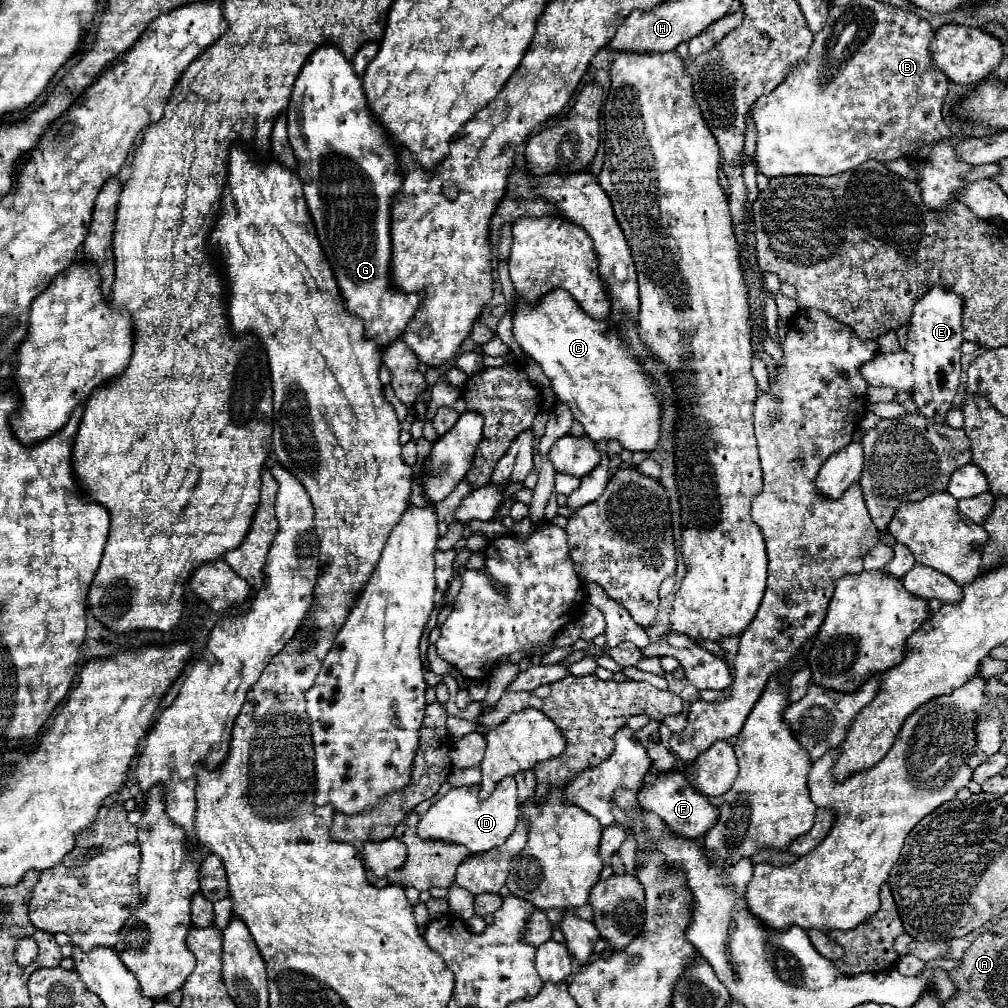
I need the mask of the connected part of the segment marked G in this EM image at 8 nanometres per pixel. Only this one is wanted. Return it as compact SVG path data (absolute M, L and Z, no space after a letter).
M330 43L320 45L306 59L296 77L286 117L304 197L346 307L364 319L368 337L386 347L400 337L422 299L420 293L394 291L388 283L390 201L402 183L396 171L396 149L368 111L362 79Z

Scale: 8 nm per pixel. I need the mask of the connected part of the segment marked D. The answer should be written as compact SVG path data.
M478 785L452 787L420 819L418 835L422 839L442 839L466 845L470 853L482 853L502 845L518 823L518 803L512 799L478 799Z

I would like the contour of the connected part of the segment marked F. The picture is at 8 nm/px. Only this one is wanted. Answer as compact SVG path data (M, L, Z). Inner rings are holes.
M674 771L674 773L668 773L668 775L660 775L656 783L652 783L650 787L642 789L638 793L638 805L656 813L668 827L674 835L680 835L680 837L688 837L688 839L694 839L694 837L700 837L704 835L716 821L718 821L718 807L714 807L708 797L700 795L700 791L696 791L680 771Z

